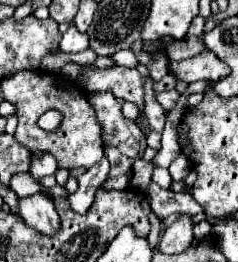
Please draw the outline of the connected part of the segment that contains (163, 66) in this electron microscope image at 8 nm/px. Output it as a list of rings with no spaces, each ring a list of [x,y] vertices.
[[[135,41],[133,43],[133,53],[139,59],[139,63],[145,63],[149,67],[149,73],[153,77],[153,81],[159,81],[163,75],[167,75],[169,69],[169,61],[165,57],[165,53],[149,53],[143,49],[143,41]]]

